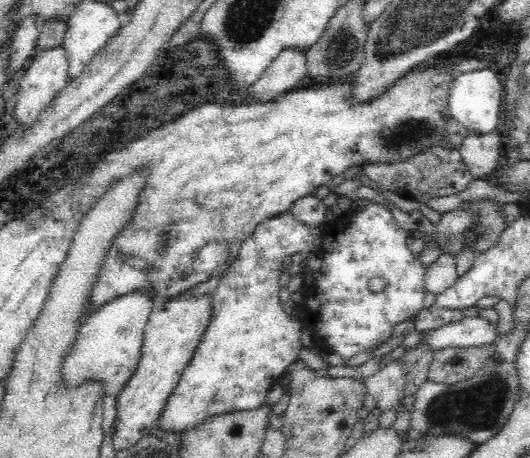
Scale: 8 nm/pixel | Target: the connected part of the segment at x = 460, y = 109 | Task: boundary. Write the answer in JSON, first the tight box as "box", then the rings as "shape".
{"box":[448,68,503,134],"shape":[[[485,68],[458,74],[448,89],[449,113],[472,134],[492,133],[500,123],[503,94],[502,77],[495,70]]]}

